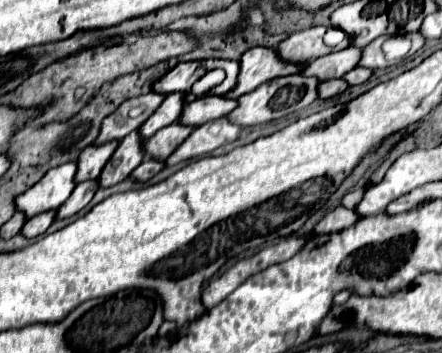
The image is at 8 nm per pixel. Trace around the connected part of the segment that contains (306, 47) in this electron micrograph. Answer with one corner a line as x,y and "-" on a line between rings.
310,27
304,31
292,33
290,37
286,37
284,41
278,43
278,47
276,47
278,57
288,63
308,63
316,57
328,55
332,51
338,51
338,49
344,49
346,45
350,45
350,41
344,41
336,49
330,49
322,41
324,33
326,33
326,27

